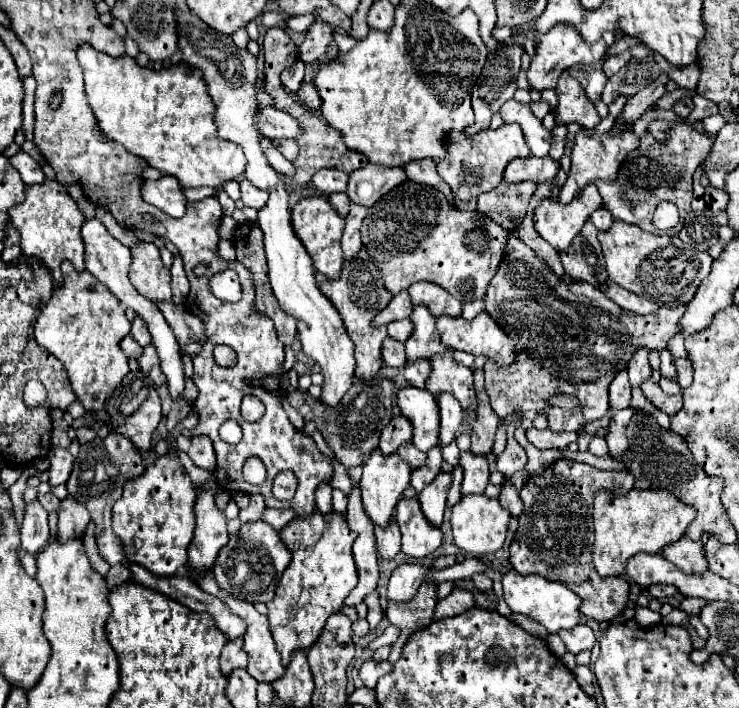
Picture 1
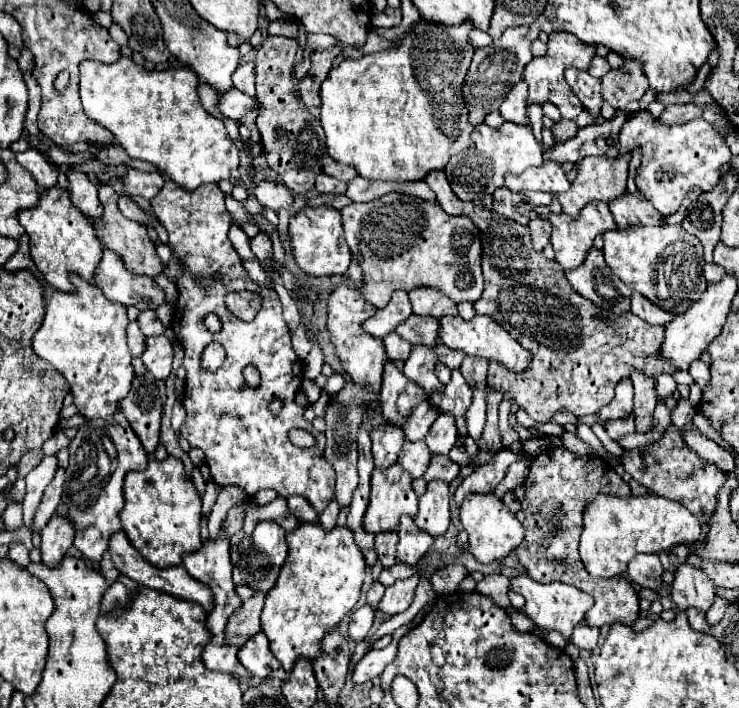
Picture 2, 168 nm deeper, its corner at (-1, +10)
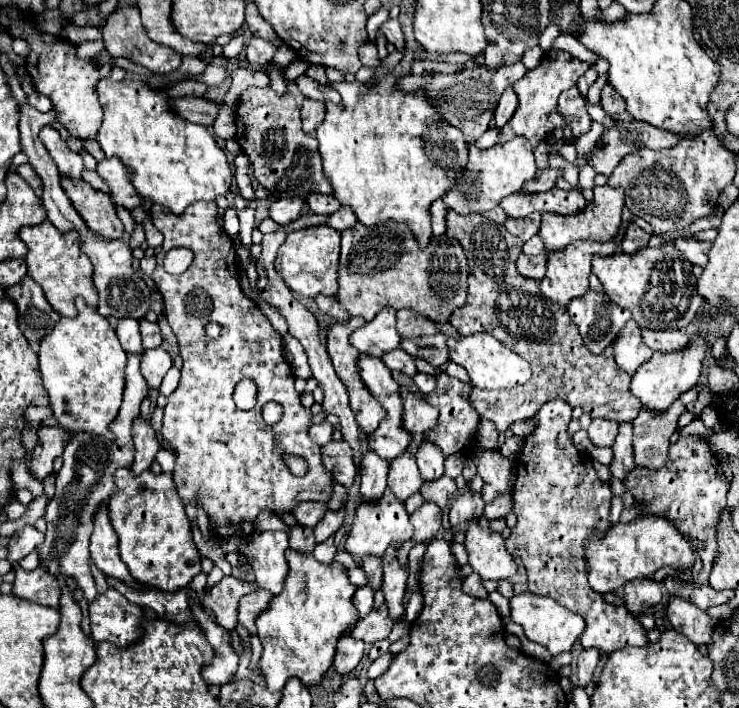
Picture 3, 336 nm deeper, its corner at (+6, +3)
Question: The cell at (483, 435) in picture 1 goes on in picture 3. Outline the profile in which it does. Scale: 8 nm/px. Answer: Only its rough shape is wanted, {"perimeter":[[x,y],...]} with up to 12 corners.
{"perimeter":[[492,449],[472,461],[486,503],[514,489],[514,463]]}

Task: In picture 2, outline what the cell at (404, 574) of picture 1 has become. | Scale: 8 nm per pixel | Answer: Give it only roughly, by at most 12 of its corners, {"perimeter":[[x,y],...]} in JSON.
{"perimeter":[[417,576],[385,588],[379,610],[399,614],[413,602]]}

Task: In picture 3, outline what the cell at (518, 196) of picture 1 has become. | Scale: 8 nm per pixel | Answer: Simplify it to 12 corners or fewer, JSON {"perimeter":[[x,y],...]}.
{"perimeter":[[540,213],[508,219],[506,229],[520,241],[538,233]]}

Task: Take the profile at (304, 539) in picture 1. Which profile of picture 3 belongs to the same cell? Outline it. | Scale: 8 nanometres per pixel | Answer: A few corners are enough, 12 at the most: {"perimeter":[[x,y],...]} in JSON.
{"perimeter":[[288,549],[288,577],[256,619],[270,691],[306,687],[352,631],[340,563]]}

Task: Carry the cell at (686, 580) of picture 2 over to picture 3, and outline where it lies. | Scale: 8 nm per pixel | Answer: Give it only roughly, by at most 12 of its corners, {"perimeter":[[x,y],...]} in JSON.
{"perimeter":[[670,597],[672,629],[694,645],[712,645],[716,621],[688,601]]}

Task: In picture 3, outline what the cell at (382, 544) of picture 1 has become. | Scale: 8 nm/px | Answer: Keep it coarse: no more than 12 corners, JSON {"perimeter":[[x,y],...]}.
{"perimeter":[[364,557],[362,571],[376,593],[382,585],[380,557]]}

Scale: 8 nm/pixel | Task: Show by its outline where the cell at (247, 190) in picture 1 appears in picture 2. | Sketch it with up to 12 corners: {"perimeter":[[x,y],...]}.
{"perimeter":[[261,180],[253,190],[259,204],[279,210],[293,202],[285,184]]}

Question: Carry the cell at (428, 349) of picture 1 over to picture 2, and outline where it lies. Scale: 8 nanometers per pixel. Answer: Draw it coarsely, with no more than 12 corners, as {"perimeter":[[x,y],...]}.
{"perimeter":[[413,346],[403,374],[427,394],[443,390],[435,376],[437,354],[431,346]]}

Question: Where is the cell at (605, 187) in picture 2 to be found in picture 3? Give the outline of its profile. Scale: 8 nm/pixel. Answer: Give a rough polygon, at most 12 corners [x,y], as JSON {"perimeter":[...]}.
{"perimeter":[[594,187],[578,215],[542,213],[544,253],[614,239],[622,189]]}

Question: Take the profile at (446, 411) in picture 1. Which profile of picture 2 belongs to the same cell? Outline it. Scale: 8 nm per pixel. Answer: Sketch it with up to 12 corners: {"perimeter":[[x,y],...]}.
{"perimeter":[[439,414],[425,442],[431,454],[449,454],[457,440],[457,426]]}

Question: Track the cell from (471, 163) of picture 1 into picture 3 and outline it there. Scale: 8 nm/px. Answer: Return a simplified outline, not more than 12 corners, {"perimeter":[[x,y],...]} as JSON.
{"perimeter":[[524,137],[468,147],[444,203],[486,213],[536,175]]}

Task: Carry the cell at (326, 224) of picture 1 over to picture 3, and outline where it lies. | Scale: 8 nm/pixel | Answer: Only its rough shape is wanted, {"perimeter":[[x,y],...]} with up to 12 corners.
{"perimeter":[[288,233],[274,269],[302,297],[336,295],[340,233]]}

